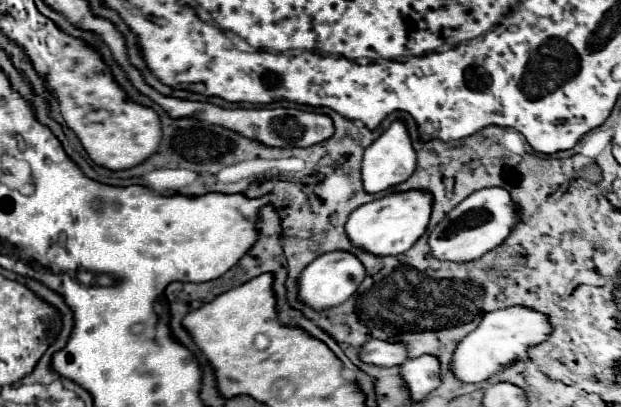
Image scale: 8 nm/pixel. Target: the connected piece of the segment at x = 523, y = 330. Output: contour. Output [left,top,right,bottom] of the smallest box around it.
[451,307,551,383]

